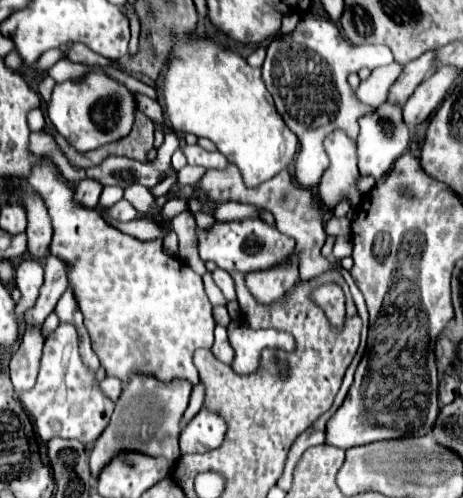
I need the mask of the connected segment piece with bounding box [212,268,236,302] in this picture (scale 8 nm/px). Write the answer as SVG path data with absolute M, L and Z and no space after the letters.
M216 268L214 272L212 272L212 278L214 278L214 282L216 282L216 286L222 290L222 294L226 296L226 300L230 302L230 300L236 300L236 288L234 288L234 278L230 276L230 272L226 272L226 270L220 270L220 268Z

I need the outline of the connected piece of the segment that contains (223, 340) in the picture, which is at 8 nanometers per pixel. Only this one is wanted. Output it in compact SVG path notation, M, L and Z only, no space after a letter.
M216 326L216 340L214 340L214 346L212 346L212 354L224 364L230 364L234 360L234 350L228 342L226 328L222 328L222 326Z

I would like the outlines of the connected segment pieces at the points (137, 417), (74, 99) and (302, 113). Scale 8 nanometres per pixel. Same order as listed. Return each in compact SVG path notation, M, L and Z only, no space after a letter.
M134 374L132 382L124 386L124 392L120 400L116 402L116 410L112 414L112 422L106 426L104 434L94 444L94 450L90 454L90 470L92 478L96 480L98 474L104 470L104 466L116 458L120 452L138 452L152 458L168 458L178 460L178 434L180 434L180 418L188 406L192 386L190 382L176 380L176 382L156 382L156 378L144 378Z
M90 72L82 80L56 84L48 104L48 118L76 150L88 152L124 138L132 128L134 110L134 94L126 86L108 78L104 72Z
M304 16L292 34L278 34L270 40L262 64L262 80L274 98L278 114L300 140L300 154L294 162L294 180L300 186L316 188L328 168L328 156L322 144L324 138L334 130L342 130L356 142L358 120L374 112L374 108L356 98L348 84L348 74L360 68L374 70L392 62L392 52L386 46L354 46L340 34L334 22L312 16Z

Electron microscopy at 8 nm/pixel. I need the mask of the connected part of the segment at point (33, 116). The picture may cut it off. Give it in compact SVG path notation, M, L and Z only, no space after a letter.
M40 108L30 110L30 114L28 114L28 124L30 124L30 130L32 130L32 132L40 132L40 130L44 128L46 120L44 120L44 114L42 114Z

